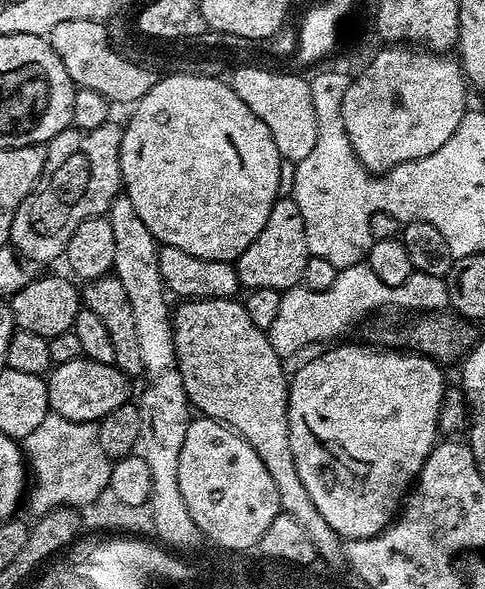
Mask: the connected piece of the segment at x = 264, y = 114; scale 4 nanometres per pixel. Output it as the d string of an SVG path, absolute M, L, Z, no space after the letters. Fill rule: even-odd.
M235 68L231 76L229 72L229 83L237 98L269 126L273 146L277 146L284 161L298 162L307 157L317 142L317 114L313 114L313 94L306 79L291 72L270 72L267 68Z

